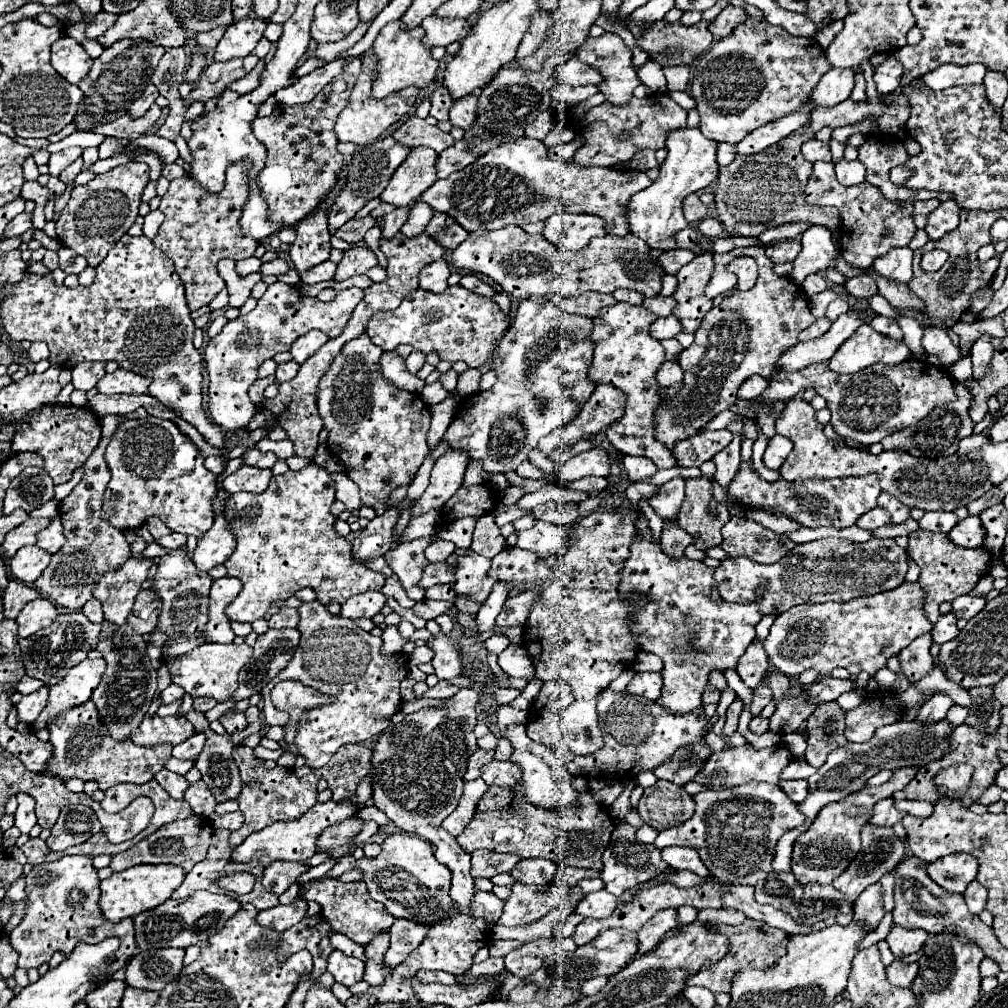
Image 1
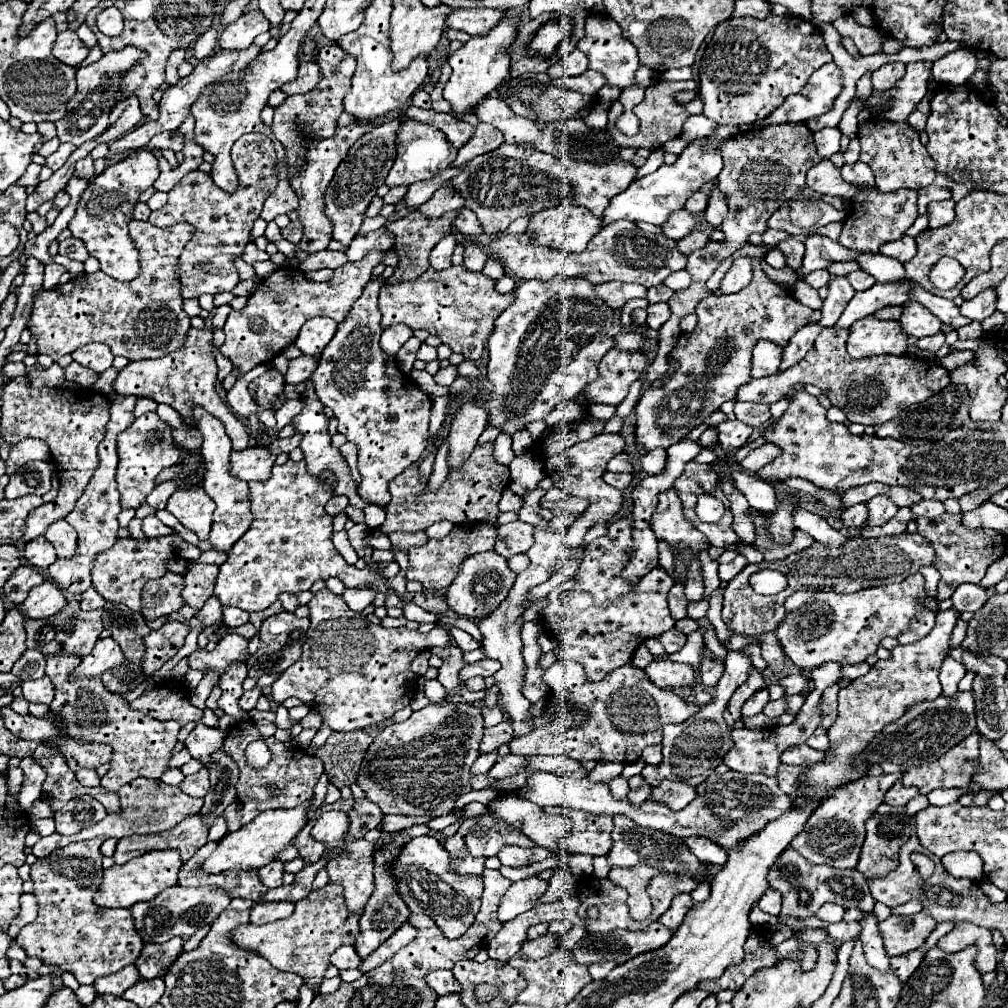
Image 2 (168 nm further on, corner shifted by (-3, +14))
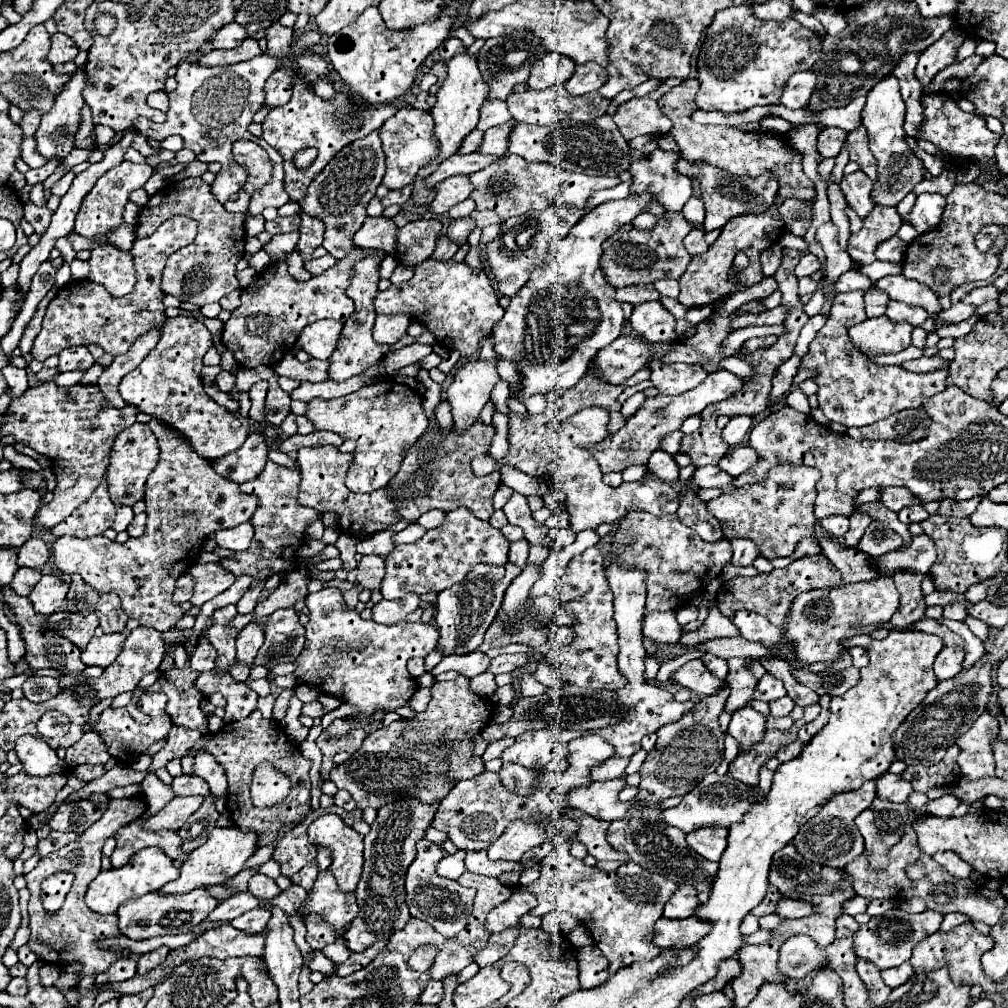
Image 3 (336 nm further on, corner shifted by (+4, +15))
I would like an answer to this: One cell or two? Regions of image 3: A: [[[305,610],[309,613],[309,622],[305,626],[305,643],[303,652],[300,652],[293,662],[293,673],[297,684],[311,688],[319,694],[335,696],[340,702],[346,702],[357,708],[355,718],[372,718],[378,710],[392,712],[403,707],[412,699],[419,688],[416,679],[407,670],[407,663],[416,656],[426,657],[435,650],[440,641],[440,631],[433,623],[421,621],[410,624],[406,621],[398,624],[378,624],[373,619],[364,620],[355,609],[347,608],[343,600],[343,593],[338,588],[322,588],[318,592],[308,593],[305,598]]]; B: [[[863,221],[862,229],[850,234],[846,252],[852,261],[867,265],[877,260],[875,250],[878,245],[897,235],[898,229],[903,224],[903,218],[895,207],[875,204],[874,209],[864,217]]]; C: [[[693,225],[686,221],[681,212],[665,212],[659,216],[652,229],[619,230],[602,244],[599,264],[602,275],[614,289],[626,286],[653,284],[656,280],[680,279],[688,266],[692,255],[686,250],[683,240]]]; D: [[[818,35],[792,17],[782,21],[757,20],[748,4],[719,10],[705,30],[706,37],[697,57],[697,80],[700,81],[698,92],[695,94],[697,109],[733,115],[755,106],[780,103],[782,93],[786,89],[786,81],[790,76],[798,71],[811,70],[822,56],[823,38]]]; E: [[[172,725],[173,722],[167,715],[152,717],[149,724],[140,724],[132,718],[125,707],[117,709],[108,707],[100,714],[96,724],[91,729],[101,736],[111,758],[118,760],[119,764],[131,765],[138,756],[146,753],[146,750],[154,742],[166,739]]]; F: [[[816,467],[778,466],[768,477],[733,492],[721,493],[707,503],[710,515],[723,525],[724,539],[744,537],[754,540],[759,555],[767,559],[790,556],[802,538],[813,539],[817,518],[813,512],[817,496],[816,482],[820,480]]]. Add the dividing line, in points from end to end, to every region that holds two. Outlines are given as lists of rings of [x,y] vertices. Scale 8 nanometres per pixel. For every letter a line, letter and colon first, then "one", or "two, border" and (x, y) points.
A: one
B: one
C: one
D: one
E: one
F: one

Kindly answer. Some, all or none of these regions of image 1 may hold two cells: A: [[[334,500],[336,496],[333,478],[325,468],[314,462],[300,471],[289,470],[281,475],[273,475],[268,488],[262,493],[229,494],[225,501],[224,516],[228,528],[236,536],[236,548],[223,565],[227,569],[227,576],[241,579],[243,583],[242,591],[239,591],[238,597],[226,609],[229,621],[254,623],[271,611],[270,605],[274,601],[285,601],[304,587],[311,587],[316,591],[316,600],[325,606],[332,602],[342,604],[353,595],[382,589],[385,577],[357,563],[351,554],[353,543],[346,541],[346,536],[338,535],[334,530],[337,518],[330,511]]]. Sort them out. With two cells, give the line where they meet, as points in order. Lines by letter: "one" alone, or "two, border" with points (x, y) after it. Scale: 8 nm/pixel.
A: one

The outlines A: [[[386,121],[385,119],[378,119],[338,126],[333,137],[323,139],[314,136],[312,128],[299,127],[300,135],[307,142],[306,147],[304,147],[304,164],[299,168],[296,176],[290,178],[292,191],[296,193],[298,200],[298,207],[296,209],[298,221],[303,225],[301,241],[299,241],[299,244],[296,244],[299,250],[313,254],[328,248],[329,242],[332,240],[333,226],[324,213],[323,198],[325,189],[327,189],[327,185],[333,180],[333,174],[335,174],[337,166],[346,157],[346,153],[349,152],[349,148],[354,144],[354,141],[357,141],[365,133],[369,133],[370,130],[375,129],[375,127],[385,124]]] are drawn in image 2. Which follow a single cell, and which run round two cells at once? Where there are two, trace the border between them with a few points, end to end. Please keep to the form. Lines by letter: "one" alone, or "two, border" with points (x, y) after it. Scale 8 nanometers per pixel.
A: one

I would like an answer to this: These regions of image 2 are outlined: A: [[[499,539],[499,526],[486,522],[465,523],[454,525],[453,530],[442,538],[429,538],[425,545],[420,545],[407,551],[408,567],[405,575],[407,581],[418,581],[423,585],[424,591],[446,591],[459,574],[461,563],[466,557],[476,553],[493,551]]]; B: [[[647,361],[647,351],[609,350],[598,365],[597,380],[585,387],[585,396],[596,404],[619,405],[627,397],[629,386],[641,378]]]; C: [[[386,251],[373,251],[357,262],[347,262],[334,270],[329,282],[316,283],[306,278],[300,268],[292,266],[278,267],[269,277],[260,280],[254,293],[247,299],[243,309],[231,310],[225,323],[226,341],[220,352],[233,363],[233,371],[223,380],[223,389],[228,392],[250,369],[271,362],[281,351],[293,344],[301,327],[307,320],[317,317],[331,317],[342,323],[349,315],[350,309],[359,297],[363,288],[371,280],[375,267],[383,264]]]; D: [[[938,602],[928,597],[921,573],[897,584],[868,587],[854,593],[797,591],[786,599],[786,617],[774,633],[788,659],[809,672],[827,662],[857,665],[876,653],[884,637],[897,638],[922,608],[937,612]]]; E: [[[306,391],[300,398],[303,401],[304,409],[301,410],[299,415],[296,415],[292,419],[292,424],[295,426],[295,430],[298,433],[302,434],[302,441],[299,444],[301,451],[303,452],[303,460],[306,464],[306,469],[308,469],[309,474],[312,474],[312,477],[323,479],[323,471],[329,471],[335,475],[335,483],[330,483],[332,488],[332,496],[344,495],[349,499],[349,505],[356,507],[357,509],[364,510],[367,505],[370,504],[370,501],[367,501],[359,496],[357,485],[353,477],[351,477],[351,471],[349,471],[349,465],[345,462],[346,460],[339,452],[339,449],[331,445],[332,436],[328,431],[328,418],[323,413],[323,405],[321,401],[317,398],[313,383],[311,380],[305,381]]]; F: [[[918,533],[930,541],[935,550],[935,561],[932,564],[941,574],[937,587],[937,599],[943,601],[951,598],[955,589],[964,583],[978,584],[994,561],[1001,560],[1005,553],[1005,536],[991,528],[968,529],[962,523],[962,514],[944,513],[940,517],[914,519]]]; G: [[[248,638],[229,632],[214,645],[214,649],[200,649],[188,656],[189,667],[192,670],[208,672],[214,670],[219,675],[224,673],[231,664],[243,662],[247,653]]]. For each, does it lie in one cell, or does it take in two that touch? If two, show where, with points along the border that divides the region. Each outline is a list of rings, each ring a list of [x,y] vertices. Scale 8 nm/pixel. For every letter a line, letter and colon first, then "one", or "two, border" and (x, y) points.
A: one
B: one
C: one
D: one
E: one
F: one
G: one

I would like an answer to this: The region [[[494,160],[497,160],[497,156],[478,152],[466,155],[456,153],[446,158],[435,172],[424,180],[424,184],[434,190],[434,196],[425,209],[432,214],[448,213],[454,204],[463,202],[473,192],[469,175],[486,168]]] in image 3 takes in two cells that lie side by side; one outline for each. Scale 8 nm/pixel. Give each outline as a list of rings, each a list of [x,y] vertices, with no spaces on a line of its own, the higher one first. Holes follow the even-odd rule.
[[[472,152],[466,155],[456,153],[442,161],[437,170],[430,174],[430,176],[427,176],[424,184],[428,188],[433,188],[436,184],[442,182],[442,180],[450,178],[450,176],[472,175],[474,172],[486,168],[494,160],[497,160],[497,156],[483,155],[478,152]]]
[[[455,175],[442,180],[433,187],[434,196],[425,207],[432,214],[448,213],[454,204],[458,204],[470,197],[473,185],[470,183],[469,175]]]

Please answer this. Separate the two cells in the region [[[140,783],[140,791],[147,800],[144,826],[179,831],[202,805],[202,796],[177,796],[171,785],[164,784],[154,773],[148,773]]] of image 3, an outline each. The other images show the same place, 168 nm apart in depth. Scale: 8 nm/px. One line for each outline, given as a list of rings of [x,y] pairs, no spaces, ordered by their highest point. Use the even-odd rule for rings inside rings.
[[[148,773],[140,783],[140,791],[147,800],[145,803],[147,810],[143,813],[145,816],[158,813],[176,796],[171,785],[164,784],[154,773]]]
[[[174,796],[158,813],[153,813],[144,818],[144,826],[162,826],[162,829],[179,831],[184,826],[186,820],[194,815],[202,805],[203,797]]]

